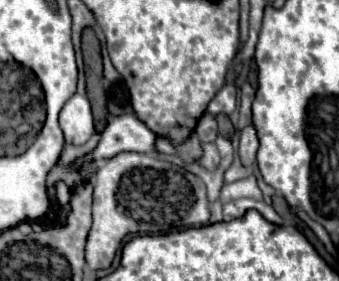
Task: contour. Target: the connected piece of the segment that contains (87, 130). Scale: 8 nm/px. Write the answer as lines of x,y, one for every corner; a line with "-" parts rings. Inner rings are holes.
74,94
60,110
60,126
66,136
66,144
84,144
94,132
94,118
90,102
82,94

